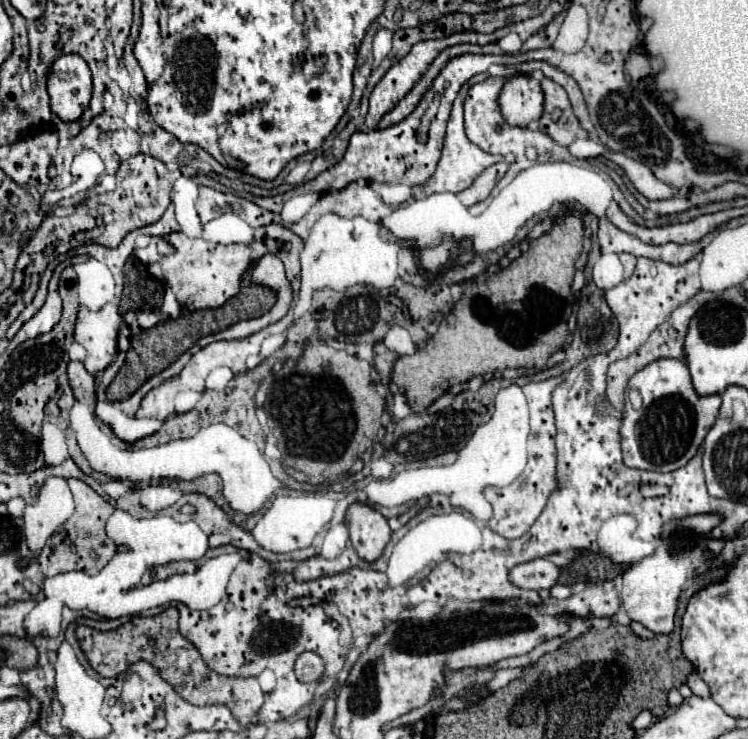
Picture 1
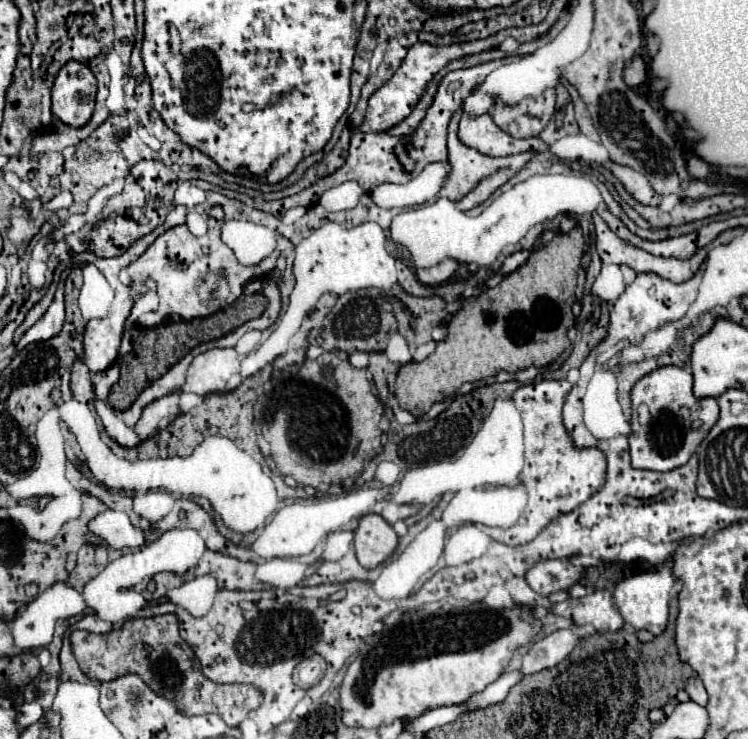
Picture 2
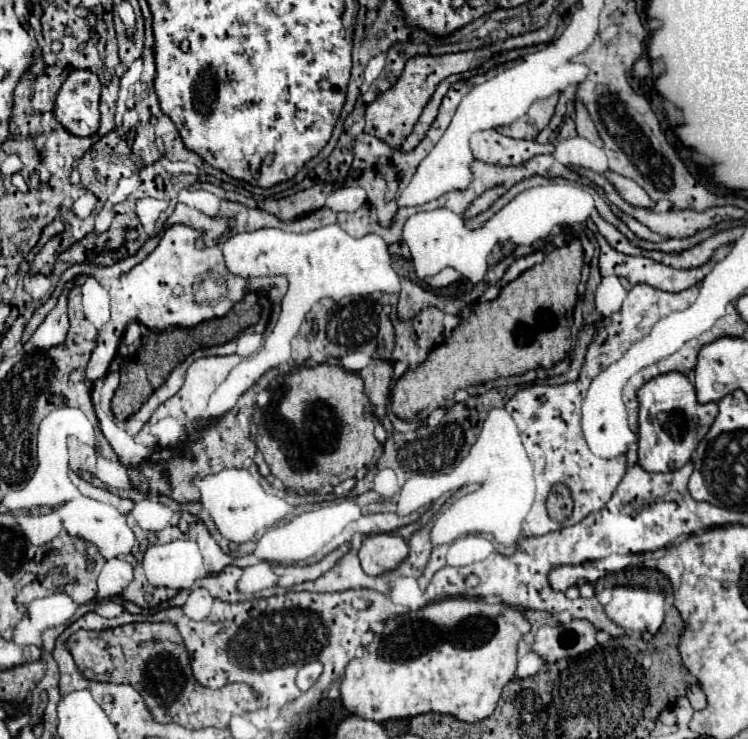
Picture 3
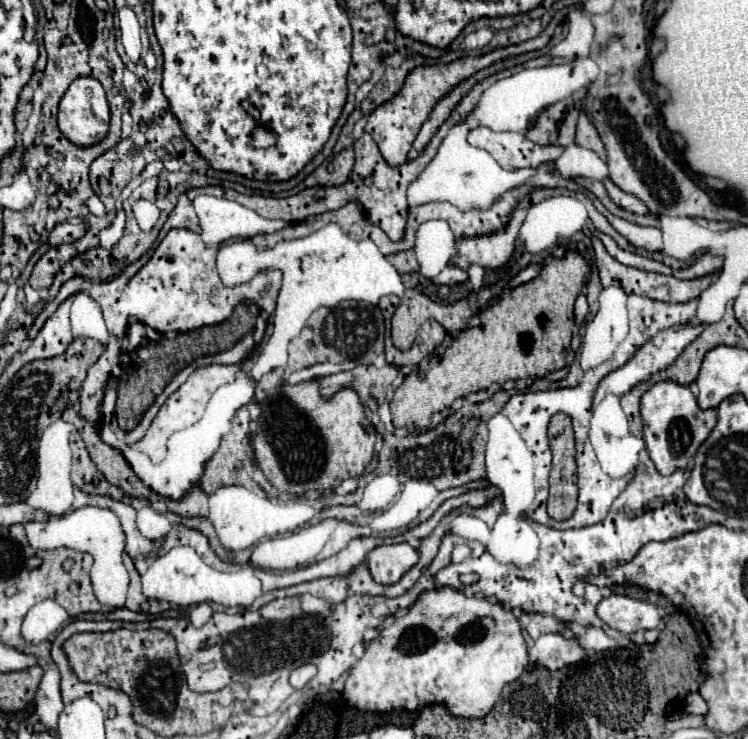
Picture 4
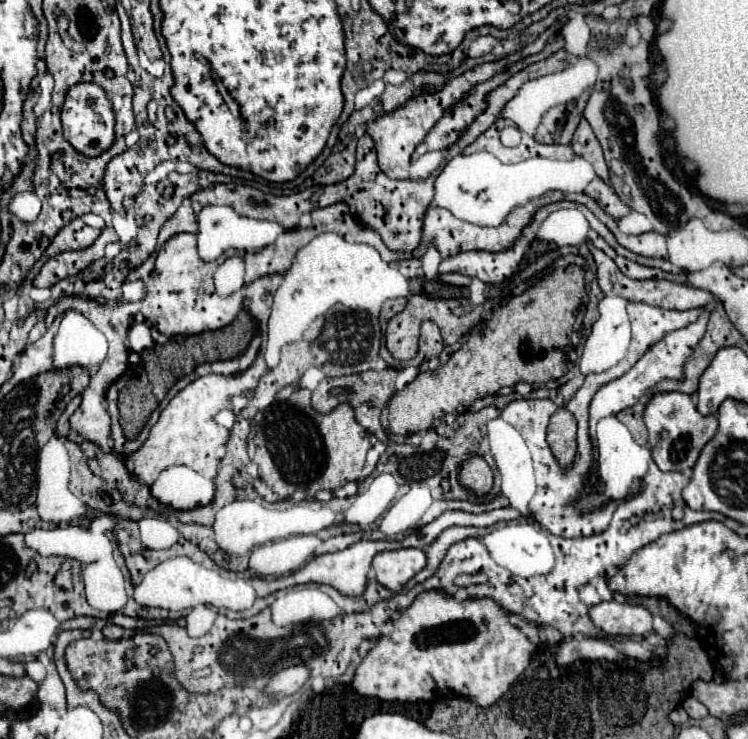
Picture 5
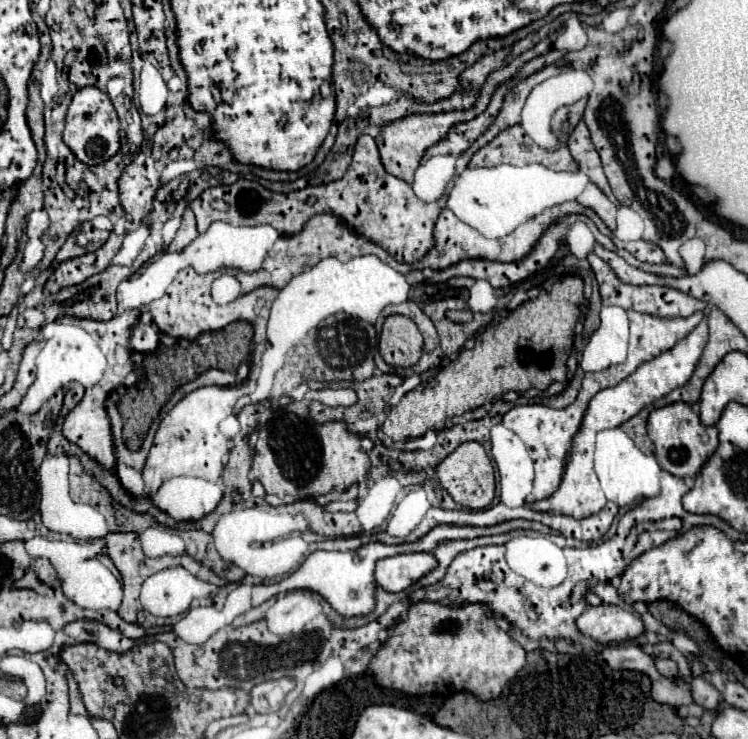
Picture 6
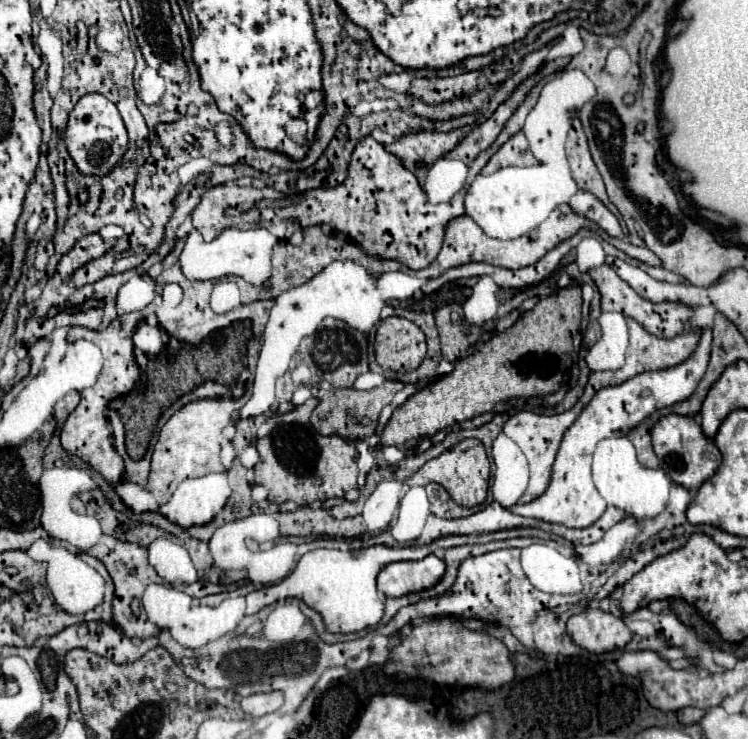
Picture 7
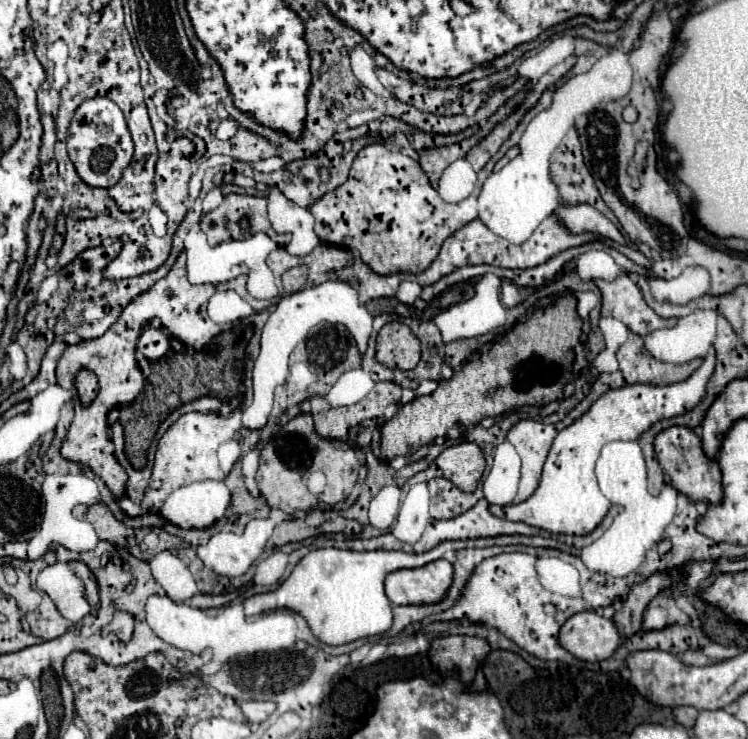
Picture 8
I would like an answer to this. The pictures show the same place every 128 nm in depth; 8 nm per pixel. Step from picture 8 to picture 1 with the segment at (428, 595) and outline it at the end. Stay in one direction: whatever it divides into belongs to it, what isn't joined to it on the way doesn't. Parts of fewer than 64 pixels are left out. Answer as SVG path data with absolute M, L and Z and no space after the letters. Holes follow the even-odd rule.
M352 504L346 514L346 524L356 554L364 562L376 562L390 542L392 530L388 520L370 506Z

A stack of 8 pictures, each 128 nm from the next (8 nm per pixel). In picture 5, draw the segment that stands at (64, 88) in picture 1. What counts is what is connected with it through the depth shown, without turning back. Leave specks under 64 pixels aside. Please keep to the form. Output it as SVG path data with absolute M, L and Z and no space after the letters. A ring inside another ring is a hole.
M92 82L72 86L62 106L62 128L64 128L64 138L82 156L96 158L102 152L106 152L114 144L114 110L110 100L106 98L106 92Z

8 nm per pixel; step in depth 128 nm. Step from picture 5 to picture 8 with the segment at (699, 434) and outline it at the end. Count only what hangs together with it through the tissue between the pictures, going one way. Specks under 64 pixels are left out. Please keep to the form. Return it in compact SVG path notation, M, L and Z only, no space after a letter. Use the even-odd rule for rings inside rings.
M672 426L664 432L660 432L654 440L656 458L662 466L662 470L670 476L670 484L684 496L688 496L692 502L706 502L706 504L720 504L724 494L720 486L720 466L716 460L710 460L704 450L700 438L694 434L694 430L684 426Z

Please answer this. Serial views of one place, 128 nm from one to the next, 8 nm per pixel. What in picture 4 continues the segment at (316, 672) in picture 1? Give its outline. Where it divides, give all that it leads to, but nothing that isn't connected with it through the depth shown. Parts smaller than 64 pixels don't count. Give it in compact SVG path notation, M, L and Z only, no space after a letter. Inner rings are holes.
M302 664L300 668L292 670L292 674L290 674L290 684L292 684L292 688L300 690L300 688L304 688L314 676L316 676L316 666L314 666L314 664Z

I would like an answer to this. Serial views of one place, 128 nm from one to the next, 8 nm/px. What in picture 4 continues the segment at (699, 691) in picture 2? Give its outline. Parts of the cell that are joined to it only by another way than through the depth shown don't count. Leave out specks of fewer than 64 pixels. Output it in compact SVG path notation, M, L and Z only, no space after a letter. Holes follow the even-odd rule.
M692 692L692 694L688 694L686 700L684 700L684 712L686 712L686 714L696 714L696 716L706 716L708 706L706 706L704 698L702 698L698 692Z

